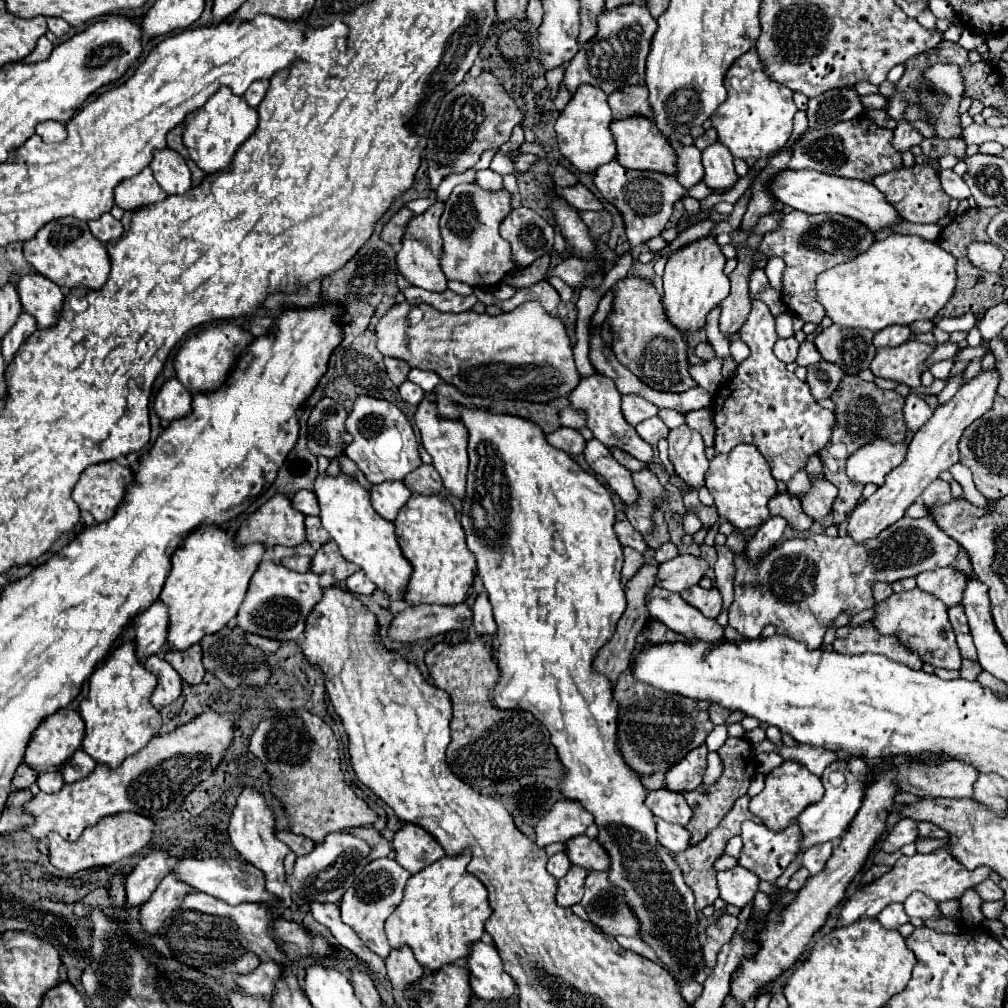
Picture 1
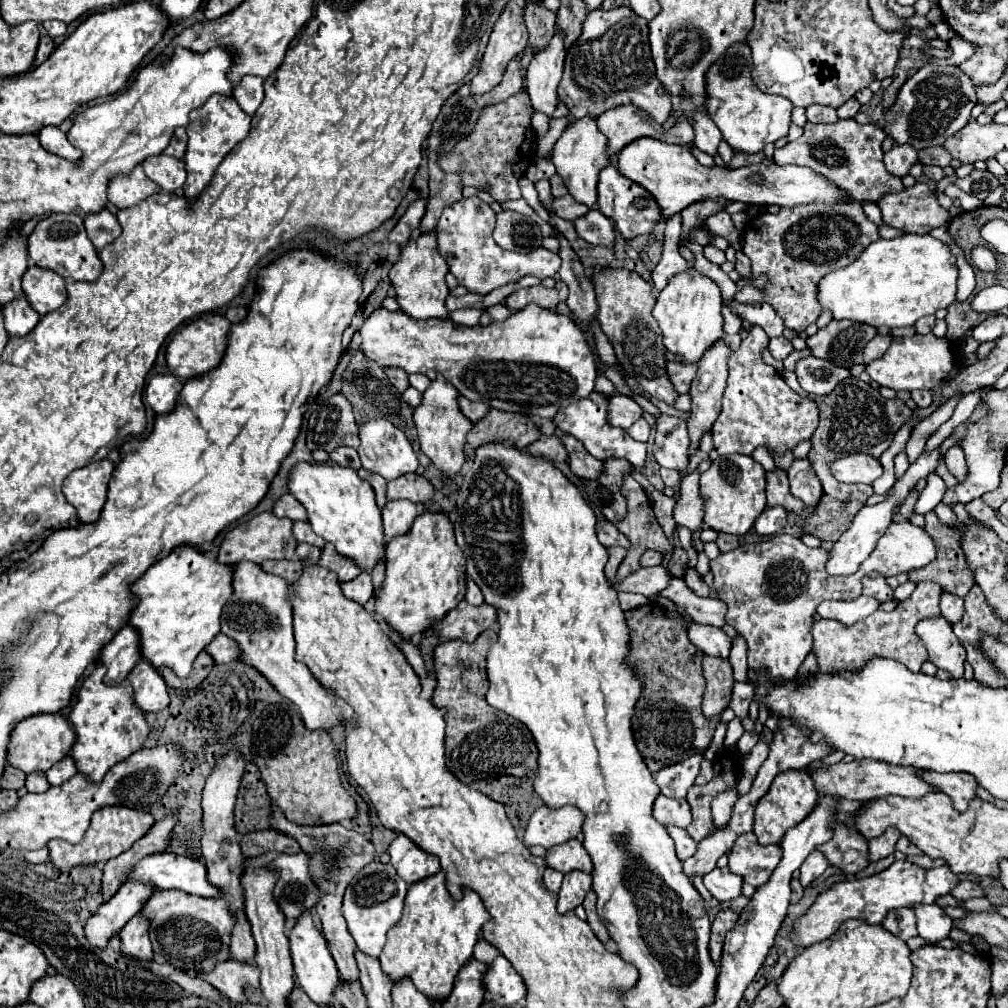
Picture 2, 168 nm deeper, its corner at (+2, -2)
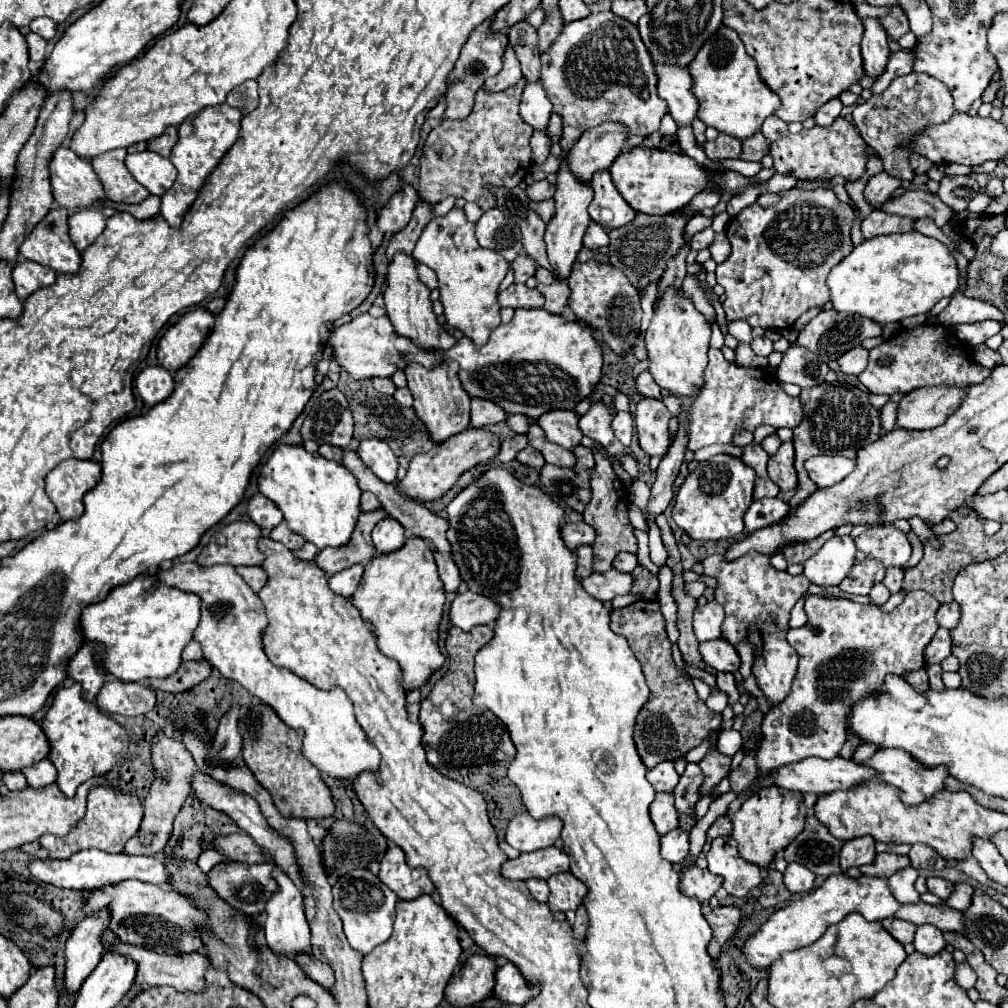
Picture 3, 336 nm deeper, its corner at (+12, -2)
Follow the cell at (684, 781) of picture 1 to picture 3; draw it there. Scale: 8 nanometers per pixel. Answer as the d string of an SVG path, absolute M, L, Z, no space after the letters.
M663 761L663 763L659 763L657 767L649 769L647 781L649 781L659 793L661 793L661 791L671 793L671 791L675 789L675 785L679 783L679 775L675 773L671 761Z

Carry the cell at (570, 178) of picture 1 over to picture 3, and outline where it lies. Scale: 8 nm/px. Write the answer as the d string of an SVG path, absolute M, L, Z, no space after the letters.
M543 179L543 181L529 185L527 195L531 201L545 201L545 199L551 199L555 195L555 187L547 179Z

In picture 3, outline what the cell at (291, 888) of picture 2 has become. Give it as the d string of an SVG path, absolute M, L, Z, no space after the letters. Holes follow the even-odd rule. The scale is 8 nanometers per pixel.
M223 861L207 873L207 885L231 907L245 911L247 915L259 915L265 911L265 903L277 889L277 883L271 877L271 869L271 863L245 865ZM243 885L253 885L253 893L247 899L237 897L237 891Z

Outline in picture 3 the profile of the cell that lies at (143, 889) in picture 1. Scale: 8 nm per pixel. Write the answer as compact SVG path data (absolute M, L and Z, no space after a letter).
M107 911L85 917L69 935L65 943L65 977L63 987L69 995L75 995L89 973L97 967L103 957L101 935L107 929Z

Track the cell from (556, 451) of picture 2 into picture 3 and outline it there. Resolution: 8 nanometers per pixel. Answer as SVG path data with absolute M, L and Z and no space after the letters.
M525 447L523 451L519 451L517 461L523 463L523 465L529 465L529 467L535 467L535 469L541 469L545 465L543 455L539 451L535 451L533 447Z

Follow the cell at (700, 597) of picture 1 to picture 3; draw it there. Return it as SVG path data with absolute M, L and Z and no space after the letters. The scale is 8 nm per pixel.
M711 601L703 607L695 609L693 629L697 641L713 641L721 637L721 625L725 619L725 611L717 601Z

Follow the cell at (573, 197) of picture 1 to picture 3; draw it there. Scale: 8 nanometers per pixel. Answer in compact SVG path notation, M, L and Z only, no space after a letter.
M549 199L549 201L539 201L539 203L529 203L531 205L531 209L547 223L549 219L551 219L551 215L555 213L555 203L553 203L553 199Z

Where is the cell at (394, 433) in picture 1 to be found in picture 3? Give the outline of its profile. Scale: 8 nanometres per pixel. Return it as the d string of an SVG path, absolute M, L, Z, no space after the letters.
M365 439L357 447L361 461L385 483L397 481L397 457L381 439Z

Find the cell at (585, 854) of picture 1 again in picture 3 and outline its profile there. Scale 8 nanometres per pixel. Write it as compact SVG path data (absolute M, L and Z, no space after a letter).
M547 847L531 853L521 853L517 859L505 861L501 867L501 875L511 881L527 881L527 879L549 879L555 873L569 871L569 857L563 849Z

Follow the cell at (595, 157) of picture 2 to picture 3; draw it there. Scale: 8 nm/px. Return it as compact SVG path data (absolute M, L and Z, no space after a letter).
M561 163L559 171L557 171L557 191L555 191L555 215L553 219L547 223L545 229L545 243L547 243L547 255L549 255L549 263L553 267L553 277L557 281L563 281L569 277L571 267L583 247L583 235L585 229L591 223L591 217L587 213L587 207L593 199L593 189L589 183L579 183L573 173L569 171L567 165Z

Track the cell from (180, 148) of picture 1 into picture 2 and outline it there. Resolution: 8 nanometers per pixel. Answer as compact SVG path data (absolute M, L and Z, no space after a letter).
M179 127L179 129L175 129L171 143L163 153L165 155L173 155L177 159L183 159L185 151L187 151L187 133L185 133L185 127Z

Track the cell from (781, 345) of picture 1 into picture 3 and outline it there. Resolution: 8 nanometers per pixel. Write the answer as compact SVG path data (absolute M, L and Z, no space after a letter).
M757 337L757 339L753 339L749 345L751 345L751 349L755 351L755 355L767 357L767 355L773 351L773 341L767 339L767 337Z

